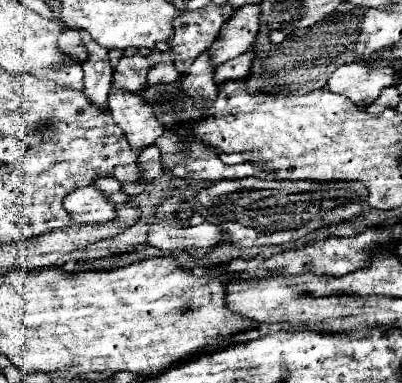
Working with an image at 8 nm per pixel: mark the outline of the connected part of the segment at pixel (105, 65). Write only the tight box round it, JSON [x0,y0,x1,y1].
[83,34,113,110]

